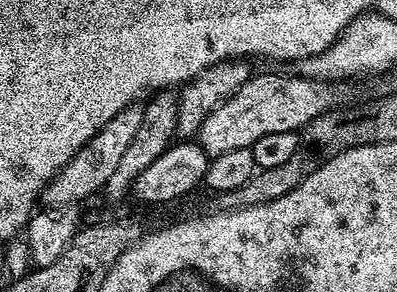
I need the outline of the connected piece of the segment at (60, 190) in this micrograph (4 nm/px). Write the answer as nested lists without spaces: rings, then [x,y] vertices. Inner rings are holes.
[[[134,105],[120,111],[91,141],[71,157],[71,161],[46,185],[41,193],[40,202],[45,207],[71,207],[81,205],[84,199],[89,199],[93,194],[104,192],[107,181],[111,178],[111,173],[119,169],[119,160],[123,153],[127,153],[127,148],[131,146],[131,141],[135,137],[135,132],[139,129],[139,121],[143,121],[143,110],[140,106]]]

